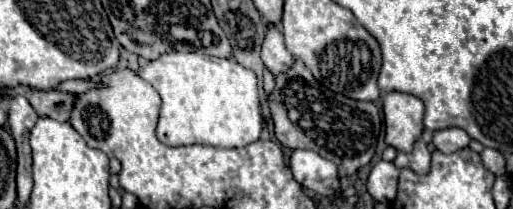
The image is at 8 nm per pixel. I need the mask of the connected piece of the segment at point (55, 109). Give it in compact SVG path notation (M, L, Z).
M33 91L29 95L29 103L39 115L47 115L57 121L69 121L73 101L75 95L59 93L59 91Z

